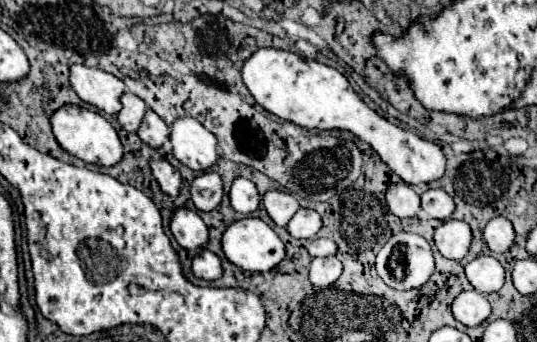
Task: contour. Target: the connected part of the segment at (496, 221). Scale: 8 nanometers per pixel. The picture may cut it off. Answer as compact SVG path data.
M506 216L492 218L484 228L484 240L492 252L508 252L514 244L514 228Z

